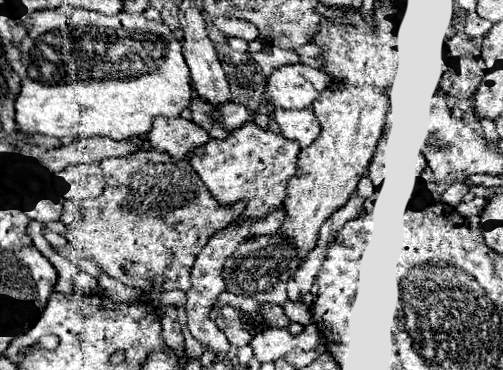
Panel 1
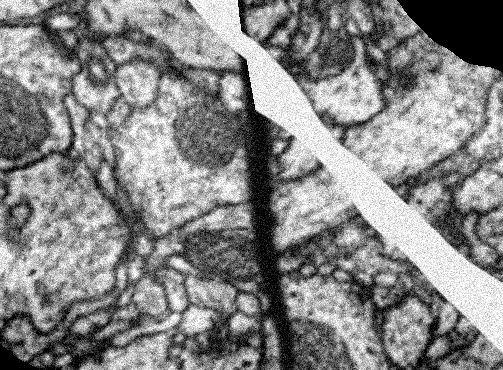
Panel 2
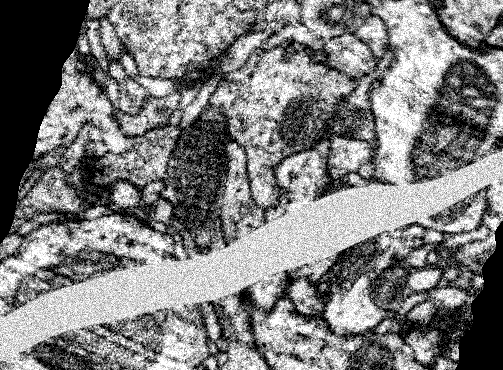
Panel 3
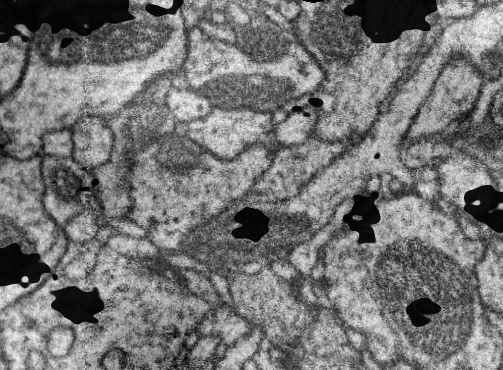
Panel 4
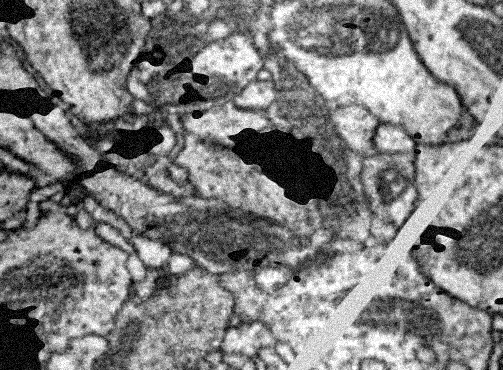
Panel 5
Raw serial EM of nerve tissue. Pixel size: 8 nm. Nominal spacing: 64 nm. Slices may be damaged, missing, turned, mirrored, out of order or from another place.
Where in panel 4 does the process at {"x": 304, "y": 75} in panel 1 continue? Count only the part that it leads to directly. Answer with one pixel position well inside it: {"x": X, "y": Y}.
{"x": 231, "y": 80}

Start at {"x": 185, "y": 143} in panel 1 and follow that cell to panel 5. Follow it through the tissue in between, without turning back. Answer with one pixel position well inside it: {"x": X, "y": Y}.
{"x": 259, "y": 96}

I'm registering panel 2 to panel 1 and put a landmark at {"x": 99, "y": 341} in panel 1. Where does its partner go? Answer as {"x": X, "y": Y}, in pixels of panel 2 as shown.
{"x": 63, "y": 222}

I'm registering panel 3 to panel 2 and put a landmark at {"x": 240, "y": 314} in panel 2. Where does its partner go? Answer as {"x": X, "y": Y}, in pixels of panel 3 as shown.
{"x": 130, "y": 187}

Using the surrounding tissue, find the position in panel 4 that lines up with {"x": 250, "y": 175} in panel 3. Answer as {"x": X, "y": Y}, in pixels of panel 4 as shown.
{"x": 242, "y": 187}

